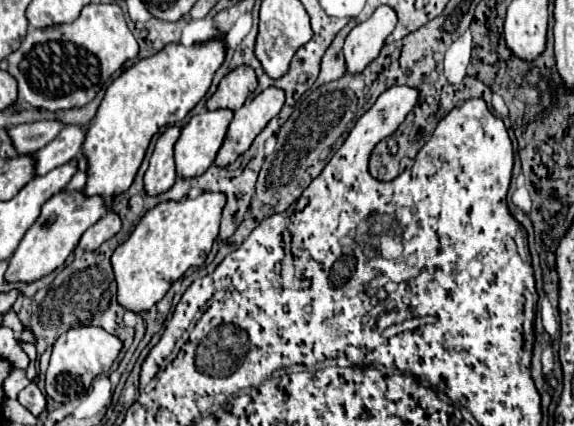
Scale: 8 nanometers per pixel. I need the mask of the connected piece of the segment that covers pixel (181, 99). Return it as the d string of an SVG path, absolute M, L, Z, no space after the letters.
M219 37L193 47L169 43L157 55L141 59L115 79L107 87L83 141L83 153L87 157L87 183L83 195L97 195L103 201L111 201L127 191L145 157L151 137L161 127L185 119L185 115L205 97L213 73L221 67L223 59L225 45Z

